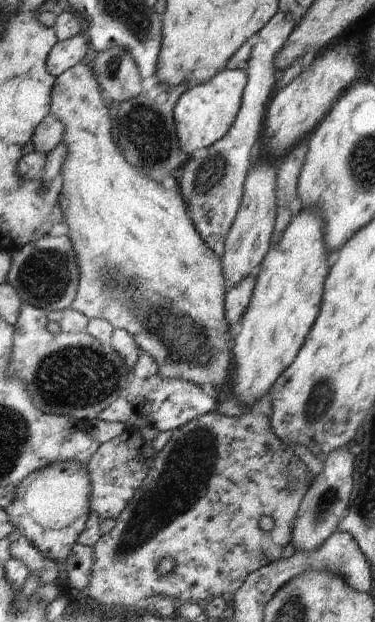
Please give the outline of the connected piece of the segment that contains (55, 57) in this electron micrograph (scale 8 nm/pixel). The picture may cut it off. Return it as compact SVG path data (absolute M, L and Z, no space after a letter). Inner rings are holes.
M81 34L58 41L47 58L47 72L57 77L81 63L89 50L88 46L87 38Z

